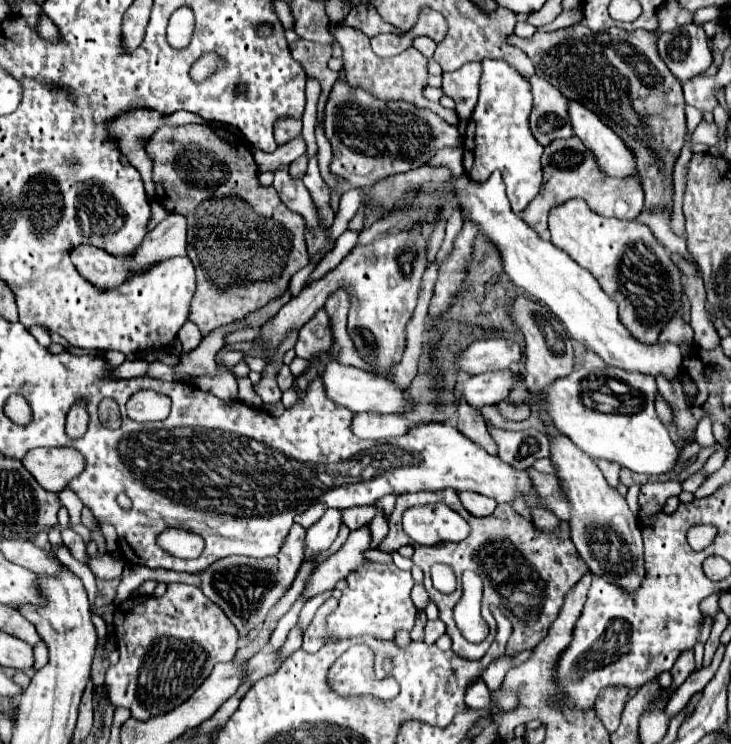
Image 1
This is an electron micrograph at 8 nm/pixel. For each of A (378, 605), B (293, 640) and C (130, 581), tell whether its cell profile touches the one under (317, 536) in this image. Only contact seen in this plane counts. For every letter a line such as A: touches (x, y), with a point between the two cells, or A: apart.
A: apart
B: apart
C: touches (303, 543)

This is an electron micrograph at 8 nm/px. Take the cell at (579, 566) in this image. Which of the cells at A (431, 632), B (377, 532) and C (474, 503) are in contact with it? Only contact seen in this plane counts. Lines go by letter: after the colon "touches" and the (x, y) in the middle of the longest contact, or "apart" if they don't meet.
A: touches (444, 624)
B: touches (385, 535)
C: touches (470, 512)

